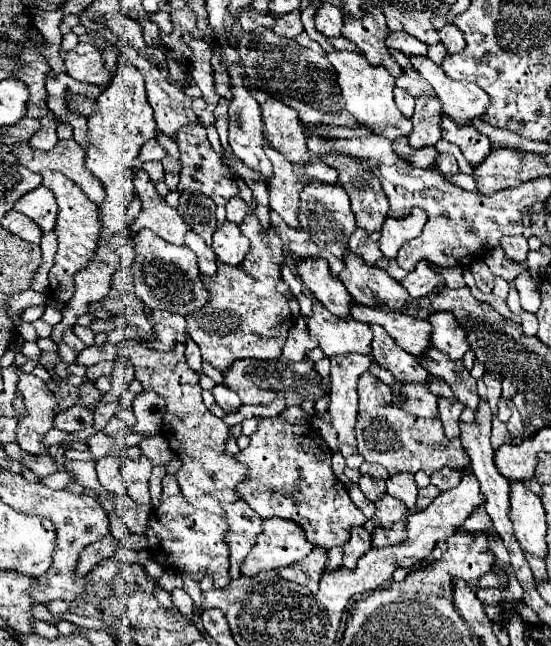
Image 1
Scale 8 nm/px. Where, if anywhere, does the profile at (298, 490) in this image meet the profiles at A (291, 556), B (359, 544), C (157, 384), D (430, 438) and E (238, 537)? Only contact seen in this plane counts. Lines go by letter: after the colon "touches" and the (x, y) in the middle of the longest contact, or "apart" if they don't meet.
A: touches (294, 523)
B: touches (349, 533)
C: touches (243, 477)
D: apart
E: touches (251, 508)

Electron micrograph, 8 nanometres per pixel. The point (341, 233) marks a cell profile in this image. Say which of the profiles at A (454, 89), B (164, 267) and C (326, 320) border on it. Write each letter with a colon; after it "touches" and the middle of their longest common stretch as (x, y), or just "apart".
A: apart
B: apart
C: apart

